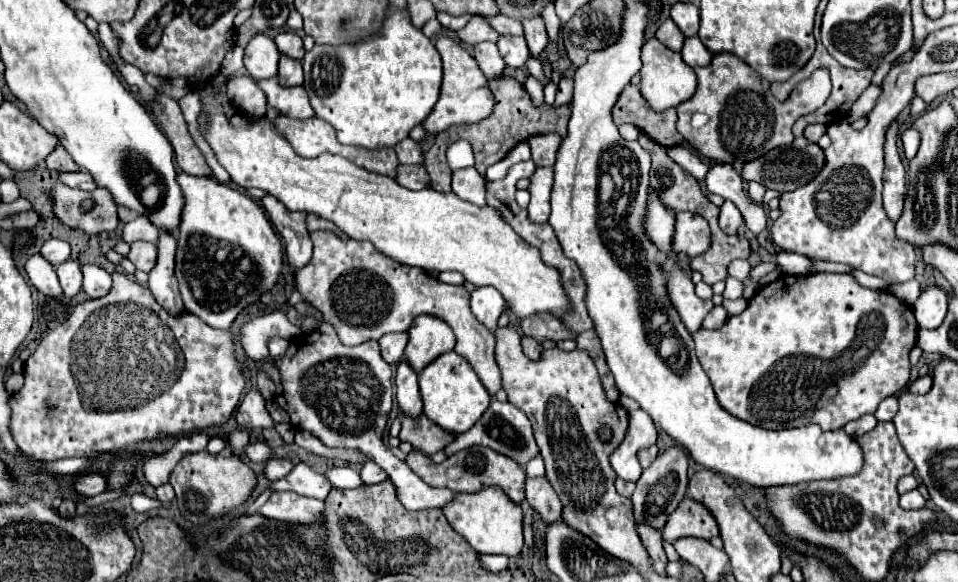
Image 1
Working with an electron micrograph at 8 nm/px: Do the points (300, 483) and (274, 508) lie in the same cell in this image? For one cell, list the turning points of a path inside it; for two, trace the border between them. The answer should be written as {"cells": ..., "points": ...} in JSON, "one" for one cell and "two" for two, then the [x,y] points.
{"cells":"two","points":[[275,491],[296,492],[296,494],[301,494],[302,496],[317,498],[318,500],[324,501]]}

